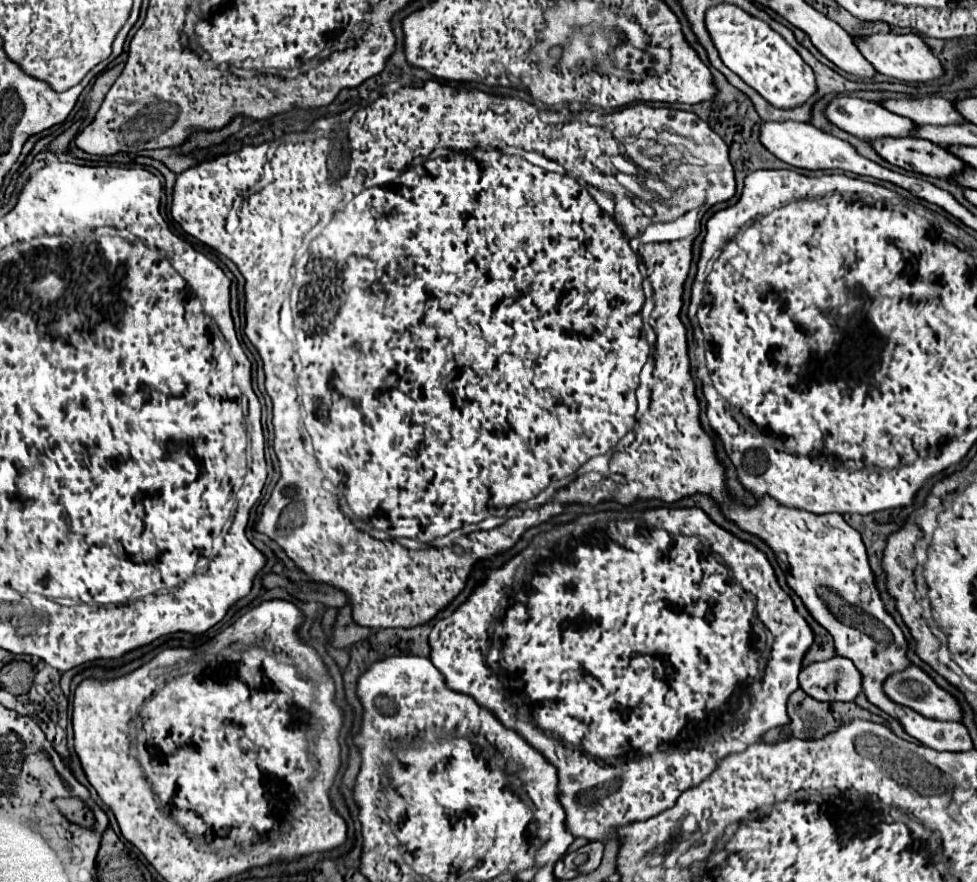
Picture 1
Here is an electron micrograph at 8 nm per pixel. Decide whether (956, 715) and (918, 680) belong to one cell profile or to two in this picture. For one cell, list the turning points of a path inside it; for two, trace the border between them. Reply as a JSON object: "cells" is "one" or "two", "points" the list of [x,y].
{"cells":"one","points":[[949,702]]}

